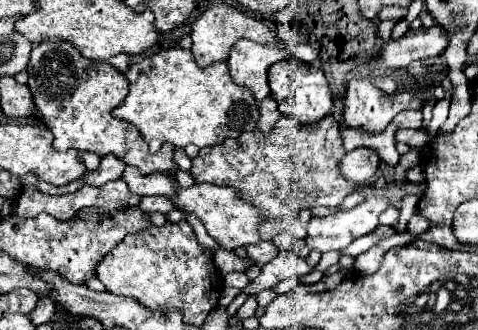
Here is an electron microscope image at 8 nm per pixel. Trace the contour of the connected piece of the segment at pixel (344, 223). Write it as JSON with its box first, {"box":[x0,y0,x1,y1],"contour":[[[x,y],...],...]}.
{"box":[306,197,390,253],"contour":[[[370,197],[364,199],[360,205],[356,205],[354,209],[348,211],[334,211],[326,217],[312,217],[308,223],[308,237],[306,237],[306,245],[314,251],[326,253],[326,251],[342,251],[346,249],[354,239],[364,237],[368,233],[374,233],[374,229],[380,225],[378,217],[380,213],[384,213],[388,209],[390,201],[386,197]]]}

